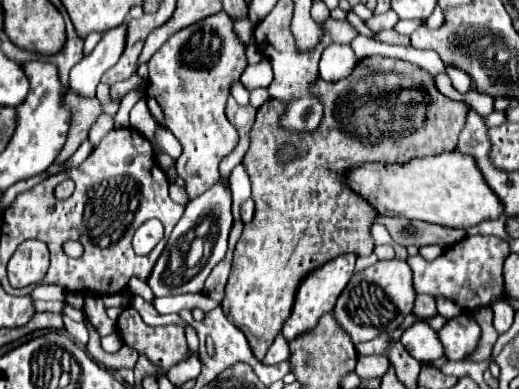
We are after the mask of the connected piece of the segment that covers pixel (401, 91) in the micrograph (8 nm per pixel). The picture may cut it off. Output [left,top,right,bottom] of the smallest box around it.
[221,57,469,359]

